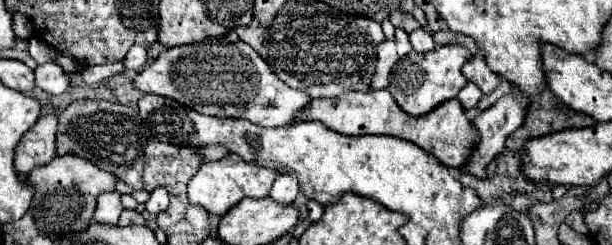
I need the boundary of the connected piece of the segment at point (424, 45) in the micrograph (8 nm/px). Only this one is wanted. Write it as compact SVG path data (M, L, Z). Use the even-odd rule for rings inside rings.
M415 29L411 35L411 45L415 51L433 51L435 49L435 41L431 37L431 33L427 29Z

